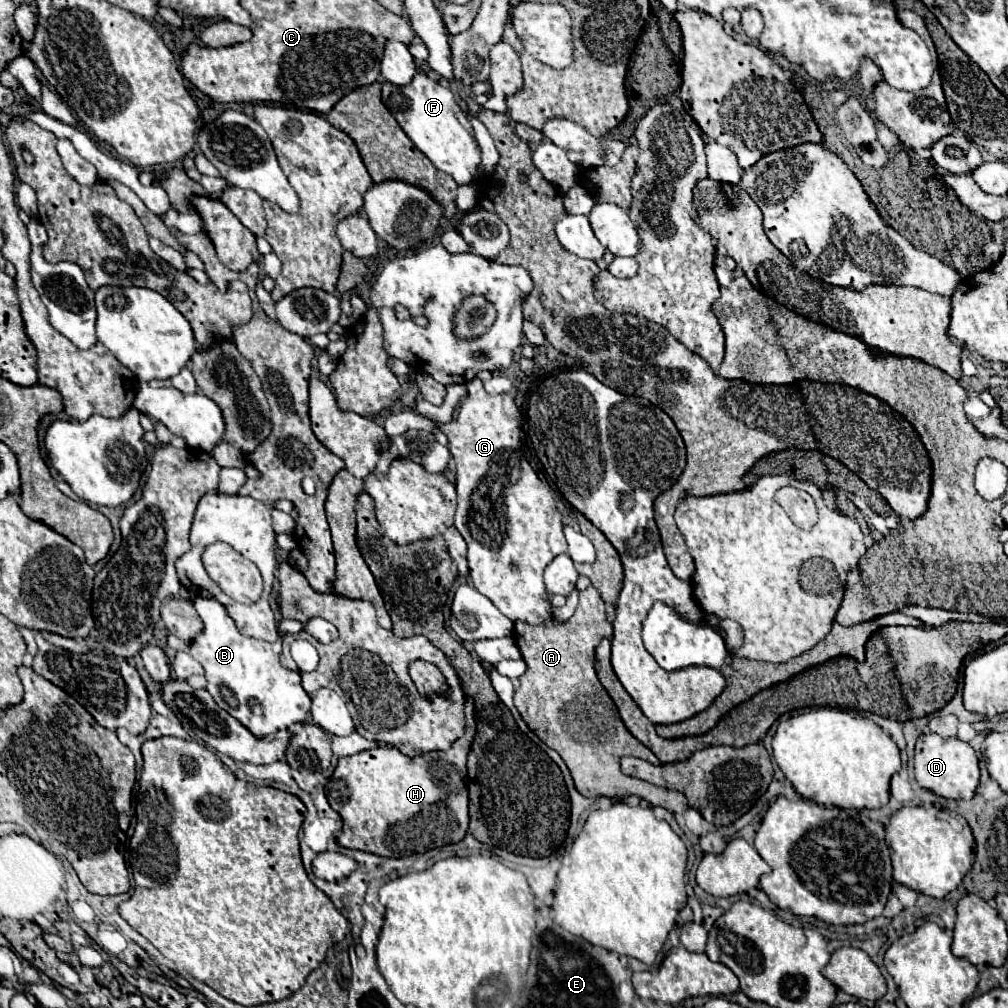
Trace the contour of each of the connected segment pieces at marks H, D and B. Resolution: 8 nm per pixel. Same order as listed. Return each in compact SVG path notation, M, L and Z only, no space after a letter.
M375 747L357 755L341 757L329 783L325 785L329 805L343 817L343 833L337 843L347 849L361 849L383 857L409 857L427 849L457 843L467 833L467 785L457 767L441 757L439 751L415 755L413 759L397 751L397 747Z
M925 733L915 745L915 779L921 787L945 799L971 799L979 785L979 759L975 749L957 737L945 739L937 733Z
M195 597L193 605L203 619L205 629L193 639L189 653L203 665L207 691L213 695L217 705L237 717L257 737L287 729L291 723L305 721L311 709L311 697L301 687L301 673L281 667L281 641L269 643L241 635L225 607L215 599Z

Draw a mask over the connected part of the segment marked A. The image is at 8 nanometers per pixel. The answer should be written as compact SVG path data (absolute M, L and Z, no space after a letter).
M593 585L581 591L577 611L569 621L557 623L555 619L549 619L541 625L515 621L514 631L517 645L523 649L521 655L527 661L527 671L519 677L519 687L515 691L515 707L537 737L563 757L577 791L585 797L637 795L651 805L683 813L687 809L685 795L629 777L619 769L619 759L625 756L641 758L655 765L661 763L653 751L627 731L613 699L595 675L595 649L603 637L613 635L599 591Z

